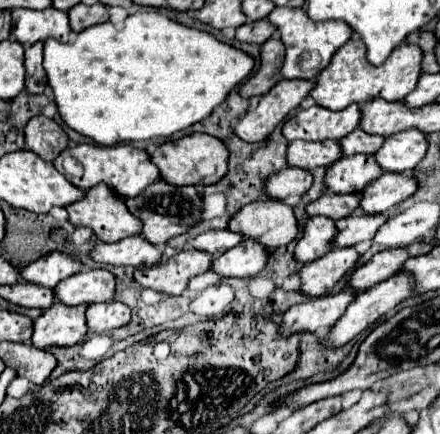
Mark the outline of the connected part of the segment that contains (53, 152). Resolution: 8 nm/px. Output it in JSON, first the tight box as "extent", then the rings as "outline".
{"extent":[25,114,69,162],"outline":[[[39,114],[25,128],[25,144],[41,158],[53,162],[69,146],[69,136],[53,118]]]}

